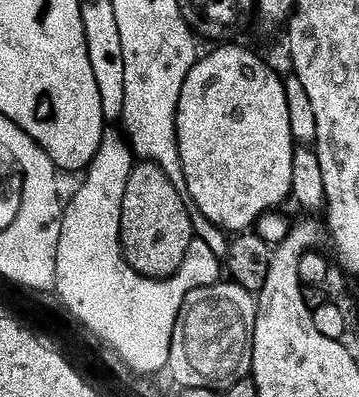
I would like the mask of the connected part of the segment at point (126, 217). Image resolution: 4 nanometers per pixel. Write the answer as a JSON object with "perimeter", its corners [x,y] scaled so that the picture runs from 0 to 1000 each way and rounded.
{"perimeter":[[[418,403],[376,411],[357,438],[334,519],[340,637],[368,680],[421,700],[482,698],[501,660],[513,660],[532,605],[543,602],[521,516],[510,486],[471,453],[446,416]]]}

